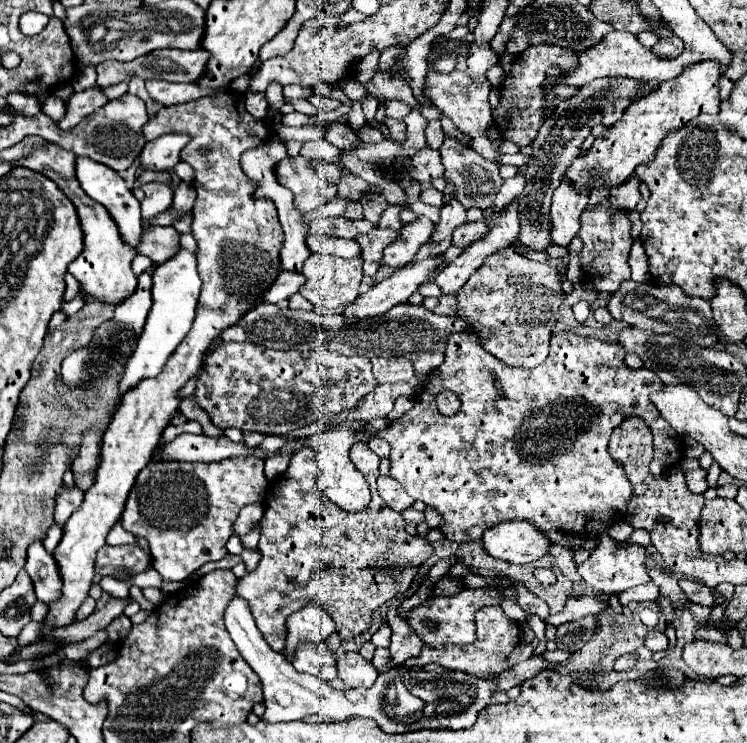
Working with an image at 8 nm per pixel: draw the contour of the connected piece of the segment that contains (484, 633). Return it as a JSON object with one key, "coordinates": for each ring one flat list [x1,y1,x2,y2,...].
{"coordinates":[[495,604,495,606,479,608,475,612,475,624,477,624,477,640,473,644,467,644,467,646,445,644,439,648,425,644,419,652,419,656,413,658,415,666,421,668,425,664,435,662,447,670,459,670,459,672,465,672,465,674,477,676,477,678,493,678,493,676,499,676,505,670,509,670,511,664,507,662,507,658,513,652,513,648,519,644,519,622,505,616,503,608,499,604]]}

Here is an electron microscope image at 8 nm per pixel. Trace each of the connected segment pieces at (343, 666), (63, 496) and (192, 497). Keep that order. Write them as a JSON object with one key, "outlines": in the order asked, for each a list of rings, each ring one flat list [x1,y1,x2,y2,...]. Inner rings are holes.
{"outlines":[[[345,652,337,658,337,678,329,682,335,690,349,690,359,686,373,686,377,678,375,666,365,660,359,652]],[[61,484,55,500,57,500,55,520,59,524,65,524,71,518,71,514,83,504,83,492,79,488,69,488,67,484]],[[233,458,221,460,215,464,201,464,201,462,151,462,143,468,137,476,125,512,121,516,121,524,133,536,145,538,151,546,153,568,161,574,165,582,185,580,191,572,195,572,205,562,221,560,225,552,225,542,233,534,231,526,239,516,239,510,245,504,263,502,267,490,267,478,263,474,263,460,261,458]]]}

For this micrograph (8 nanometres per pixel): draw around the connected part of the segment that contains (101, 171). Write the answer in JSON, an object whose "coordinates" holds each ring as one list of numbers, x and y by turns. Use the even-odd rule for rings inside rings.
{"coordinates":[[77,160,77,180,81,182,81,188,93,198,97,200,99,204,103,204,107,208,107,212,111,214,111,218,115,220,117,228,119,228,119,234,121,234,121,240,131,248,131,250,137,250,141,246,141,234,143,234,143,226,141,226,141,210,139,210,139,200,133,196,133,192,125,186,125,180,115,172,111,170,109,166,101,166,101,164,95,164,91,160,91,164,83,164,79,168,81,160]]}

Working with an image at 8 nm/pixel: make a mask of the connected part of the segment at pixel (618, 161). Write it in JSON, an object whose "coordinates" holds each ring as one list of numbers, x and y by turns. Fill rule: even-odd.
{"coordinates":[[695,62,683,68,677,78,661,82,651,94,633,102,621,116,617,124,613,124,603,136,595,140,589,152,583,158,575,158,575,162,567,168,569,176,577,180,577,184,595,186,617,186,629,180,633,170,645,160,653,158,653,152,661,144,667,132,685,126,689,120,699,116,701,112,717,114,719,112,719,80,723,76,723,66,719,62]]}

